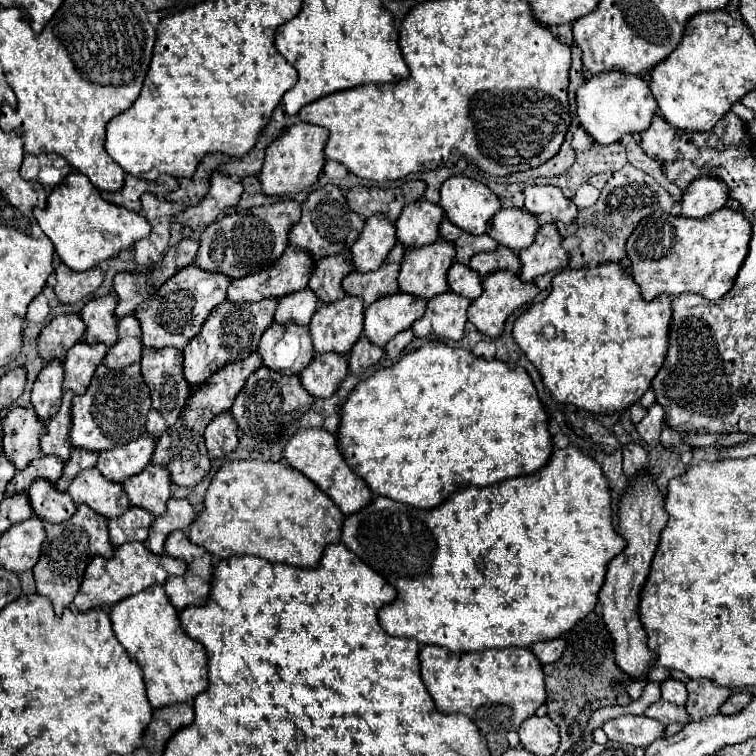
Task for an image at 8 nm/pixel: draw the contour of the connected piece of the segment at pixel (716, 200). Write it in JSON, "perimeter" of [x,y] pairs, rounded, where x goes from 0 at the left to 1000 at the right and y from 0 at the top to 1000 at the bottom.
{"perimeter":[[[935,233],[922,235],[919,241],[911,243],[911,249],[903,257],[901,283],[909,288],[927,291],[951,278],[954,272],[959,272],[962,262],[964,262],[964,249],[959,241]]]}

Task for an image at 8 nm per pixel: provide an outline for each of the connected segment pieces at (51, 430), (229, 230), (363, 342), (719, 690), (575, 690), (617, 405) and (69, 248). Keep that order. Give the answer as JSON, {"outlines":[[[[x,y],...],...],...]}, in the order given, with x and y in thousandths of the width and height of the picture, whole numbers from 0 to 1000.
{"outlines":[[[[91,516],[83,521],[83,534],[73,550],[62,558],[62,571],[54,577],[52,587],[57,601],[73,601],[83,608],[91,606],[94,593],[91,590],[91,561],[94,561],[94,526],[99,521]]],[[[374,262],[364,270],[351,270],[329,278],[306,278],[276,302],[269,304],[258,349],[276,360],[295,360],[303,368],[321,368],[332,360],[364,349],[380,328],[382,302],[396,291],[398,272],[388,262]]],[[[478,444],[470,452],[470,458],[464,460],[464,468],[462,468],[462,489],[467,495],[478,495],[488,484],[499,481],[507,471],[509,471],[509,463],[504,458],[493,455],[493,452],[488,452],[488,447]]],[[[935,897],[911,899],[909,915],[911,915],[909,939],[911,939],[917,952],[927,952],[933,947],[948,944],[954,929],[959,929],[967,921],[964,910],[948,907],[946,902],[938,902]]],[[[792,804],[776,812],[769,823],[763,823],[747,841],[747,862],[745,868],[718,881],[721,892],[721,910],[724,910],[724,947],[739,960],[742,984],[737,992],[747,995],[755,989],[761,979],[769,976],[769,968],[774,966],[782,944],[790,937],[813,934],[816,918],[824,913],[829,915],[829,907],[835,905],[835,894],[827,892],[816,876],[811,862],[811,847],[800,831],[800,823],[792,812]]],[[[792,349],[790,354],[769,357],[747,354],[731,365],[729,378],[729,389],[692,413],[679,431],[681,452],[713,489],[729,526],[787,548],[816,545],[843,534],[877,484],[885,460],[888,392],[874,389],[853,399],[837,365],[821,349]]],[[[102,225],[67,251],[60,275],[44,275],[44,286],[70,320],[75,339],[102,360],[126,354],[131,347],[152,339],[163,328],[173,328],[181,315],[192,315],[200,307],[197,294],[187,283],[176,283],[176,278],[160,278],[160,272],[139,267],[118,235]]]]}

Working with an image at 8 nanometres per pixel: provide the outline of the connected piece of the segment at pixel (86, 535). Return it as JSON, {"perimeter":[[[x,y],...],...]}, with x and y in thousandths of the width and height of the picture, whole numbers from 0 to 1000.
{"perimeter":[[[102,667],[102,677],[97,680],[97,685],[86,690],[60,690],[60,704],[62,714],[54,725],[52,743],[44,749],[44,759],[49,770],[49,783],[70,796],[73,812],[81,812],[83,804],[89,804],[97,796],[115,743],[128,733],[139,738],[149,735],[149,722],[142,704],[142,685],[134,685],[134,680],[118,675],[118,669],[110,667]]]}

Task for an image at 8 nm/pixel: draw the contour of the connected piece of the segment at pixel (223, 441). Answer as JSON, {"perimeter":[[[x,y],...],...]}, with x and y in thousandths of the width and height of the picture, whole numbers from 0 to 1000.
{"perimeter":[[[306,545],[287,548],[287,553],[282,553],[282,558],[276,558],[271,569],[271,585],[274,585],[276,603],[284,608],[284,606],[292,606],[308,598],[316,585],[313,571],[316,571],[316,563],[311,553],[306,550]]]}

